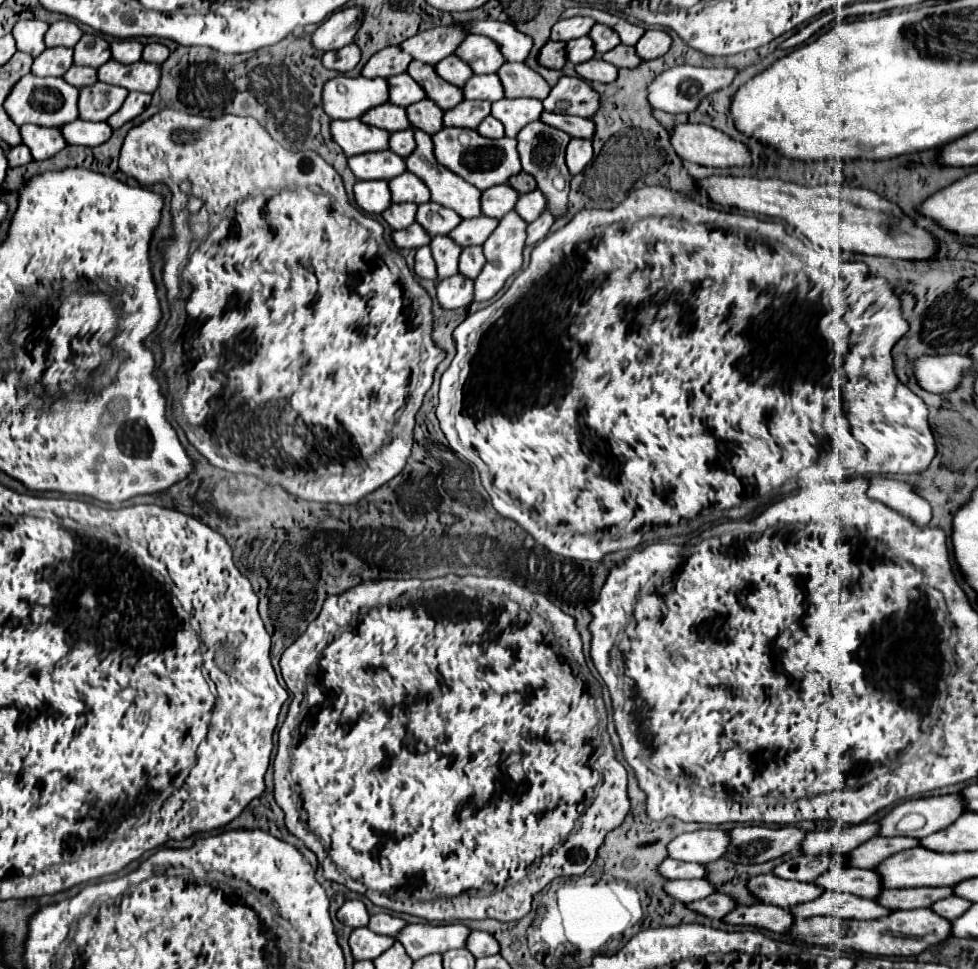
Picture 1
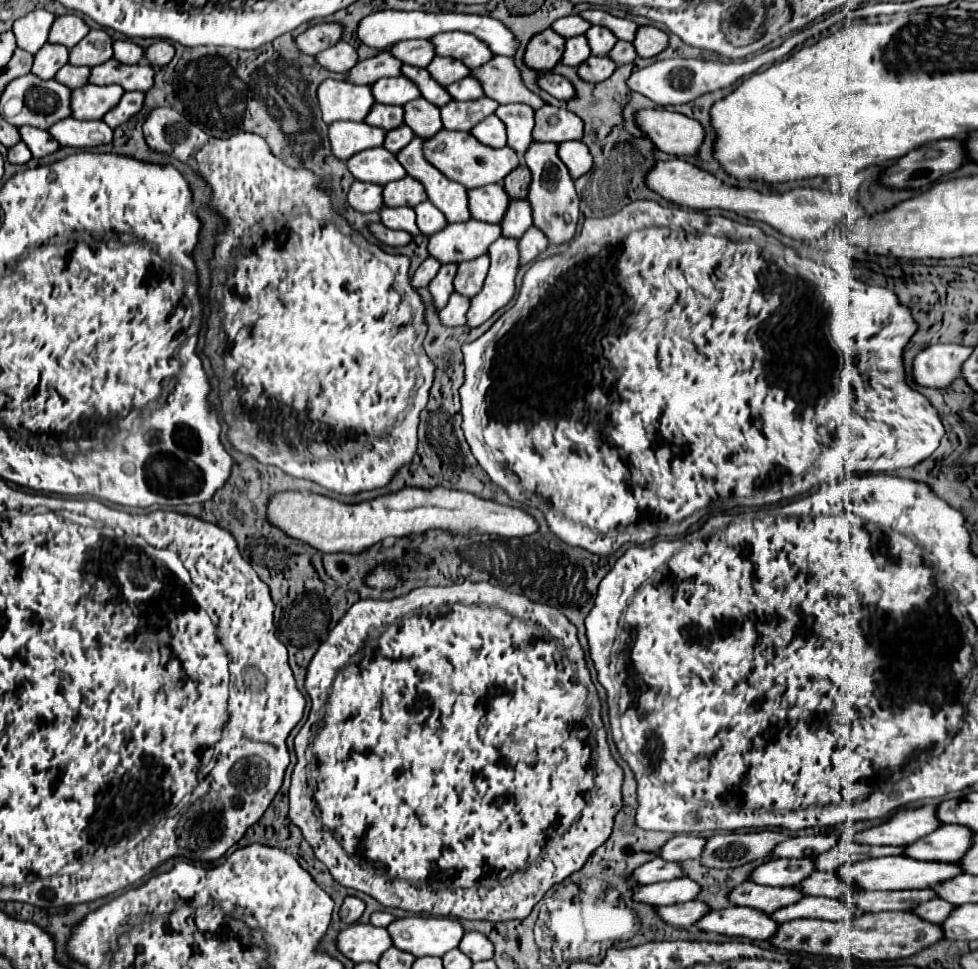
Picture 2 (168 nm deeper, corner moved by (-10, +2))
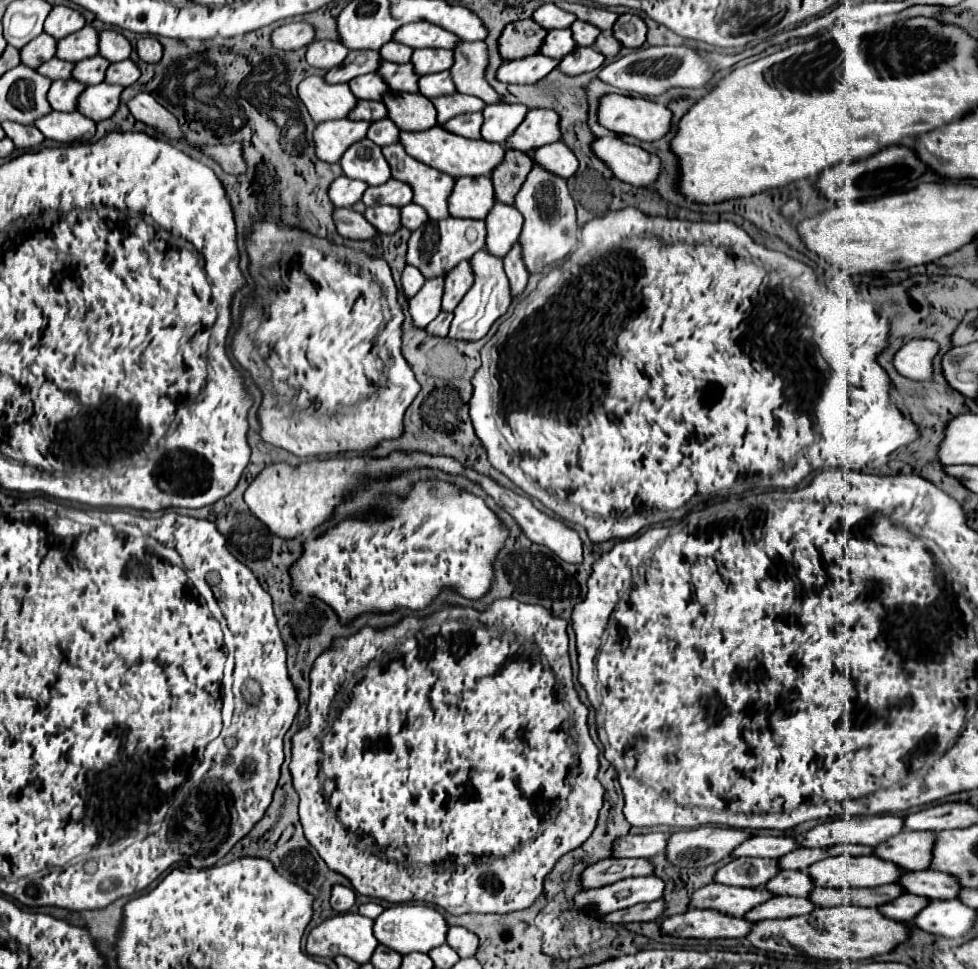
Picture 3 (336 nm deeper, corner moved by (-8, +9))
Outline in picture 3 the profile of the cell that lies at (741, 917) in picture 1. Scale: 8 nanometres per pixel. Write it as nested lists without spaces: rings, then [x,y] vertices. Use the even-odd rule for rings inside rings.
[[[687,910],[661,922],[661,930],[683,938],[743,938],[753,928],[747,918],[729,918],[717,910]]]

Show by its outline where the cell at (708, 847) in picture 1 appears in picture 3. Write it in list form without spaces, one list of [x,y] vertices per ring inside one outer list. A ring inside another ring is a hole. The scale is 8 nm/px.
[[[651,832],[641,836],[625,836],[615,840],[613,858],[651,858],[665,852],[665,842],[669,840],[667,832]]]

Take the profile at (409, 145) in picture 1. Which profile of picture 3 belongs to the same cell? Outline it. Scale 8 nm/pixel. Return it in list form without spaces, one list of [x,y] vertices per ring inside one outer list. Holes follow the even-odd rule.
[[[383,118],[383,120],[377,120],[371,124],[367,138],[379,146],[387,146],[387,144],[397,144],[399,134],[401,134],[401,130],[397,128],[397,124],[391,118]]]

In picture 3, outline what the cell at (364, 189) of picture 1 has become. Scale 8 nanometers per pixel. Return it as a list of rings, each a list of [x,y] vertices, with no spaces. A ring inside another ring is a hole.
[[[339,176],[329,186],[329,198],[337,208],[351,208],[355,202],[361,200],[363,192],[367,190],[367,184],[361,180],[351,180],[347,176]]]

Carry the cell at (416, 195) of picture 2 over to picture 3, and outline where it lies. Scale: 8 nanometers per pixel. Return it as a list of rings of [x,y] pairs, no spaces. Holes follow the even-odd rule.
[[[391,178],[389,182],[381,184],[381,186],[369,186],[363,194],[363,202],[367,206],[379,206],[379,204],[391,204],[391,206],[405,206],[413,200],[413,190],[409,190],[409,186],[405,186],[405,182],[397,182],[395,178]]]

